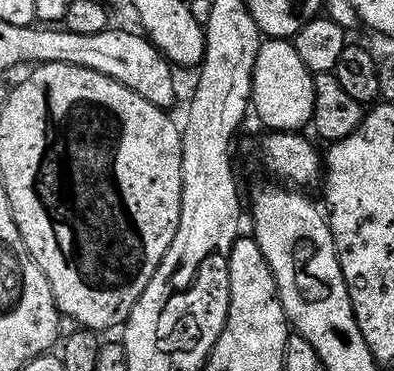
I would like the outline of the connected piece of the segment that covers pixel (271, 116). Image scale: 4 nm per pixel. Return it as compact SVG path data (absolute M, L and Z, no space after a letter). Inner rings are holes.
M267 39L257 51L257 63L253 63L253 83L251 84L251 109L259 116L259 121L271 131L299 131L308 124L313 115L313 91L315 79L305 63L301 63L301 55L297 55L294 44L287 39Z

